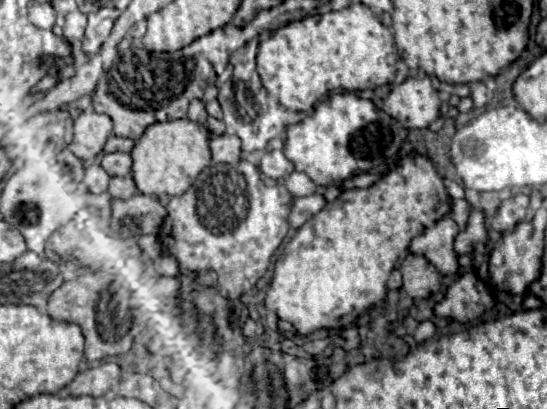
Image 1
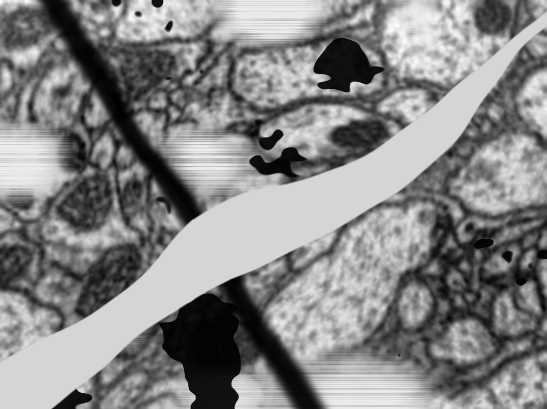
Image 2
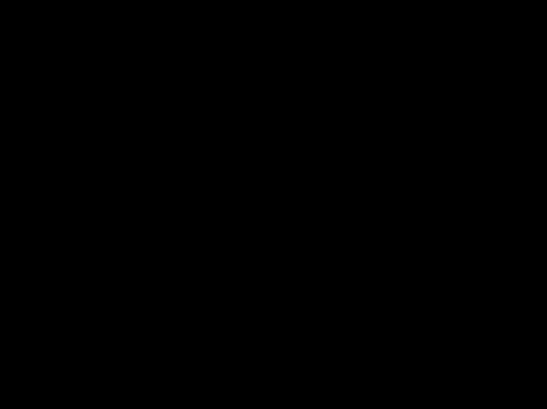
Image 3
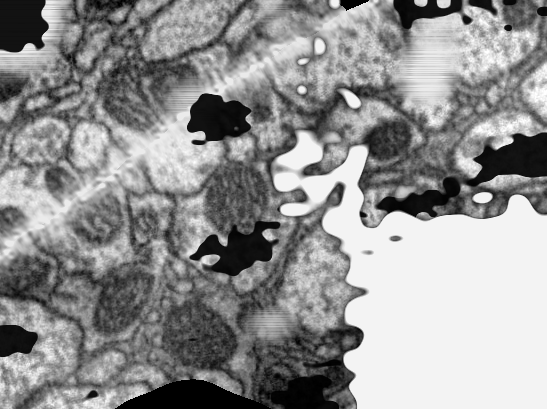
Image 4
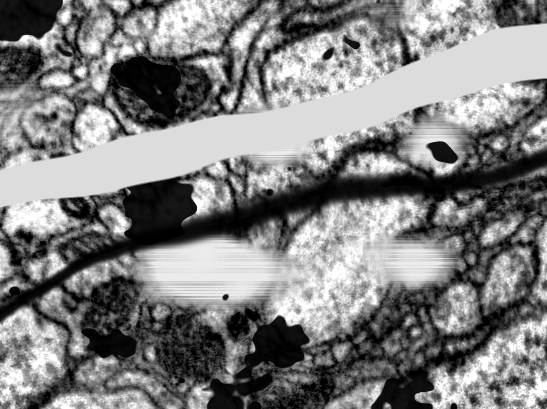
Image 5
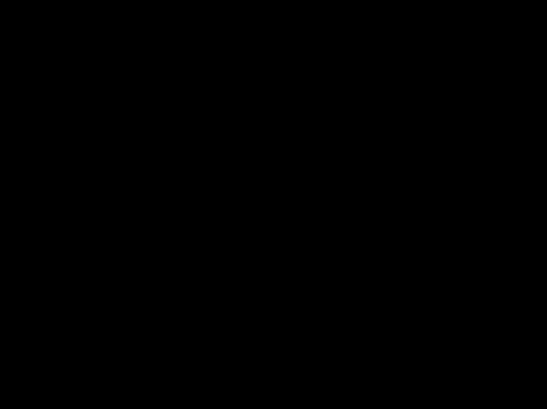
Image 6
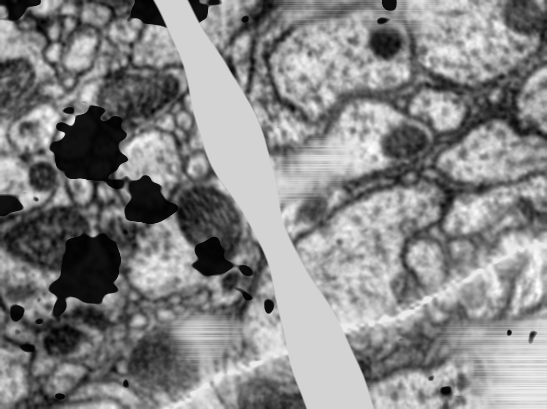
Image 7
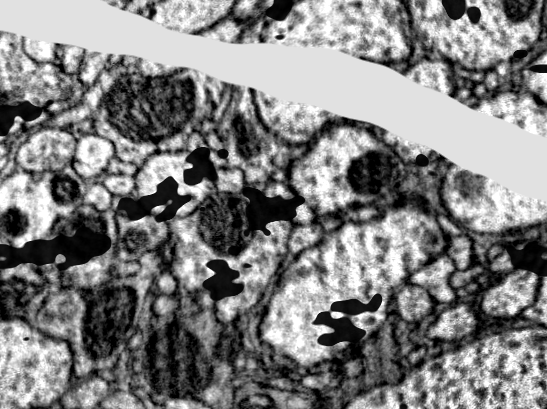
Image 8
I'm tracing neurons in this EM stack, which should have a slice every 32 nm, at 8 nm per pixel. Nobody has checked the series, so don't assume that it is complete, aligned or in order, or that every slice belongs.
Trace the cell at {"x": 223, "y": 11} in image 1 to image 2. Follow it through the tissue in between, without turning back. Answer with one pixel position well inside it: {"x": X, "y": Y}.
{"x": 178, "y": 10}

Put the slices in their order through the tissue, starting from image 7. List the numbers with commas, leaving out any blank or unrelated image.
7, 5, 2, 4, 8, 1

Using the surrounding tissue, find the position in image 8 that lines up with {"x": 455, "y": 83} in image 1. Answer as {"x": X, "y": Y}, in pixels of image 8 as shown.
{"x": 468, "y": 68}

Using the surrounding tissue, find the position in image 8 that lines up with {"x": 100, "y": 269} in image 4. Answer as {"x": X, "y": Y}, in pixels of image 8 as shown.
{"x": 86, "y": 289}

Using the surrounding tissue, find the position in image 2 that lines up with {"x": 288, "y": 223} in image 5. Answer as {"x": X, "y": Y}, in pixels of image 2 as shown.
{"x": 292, "y": 267}

